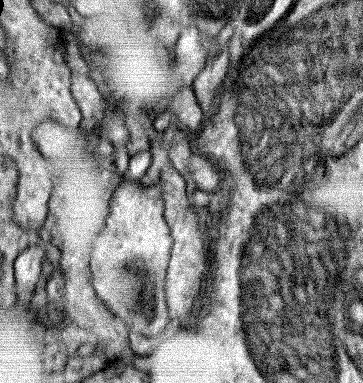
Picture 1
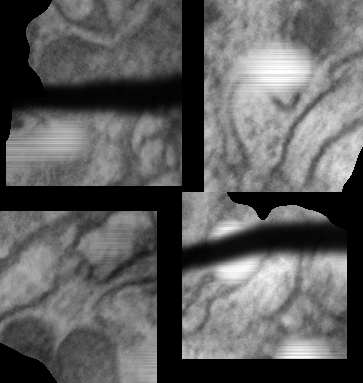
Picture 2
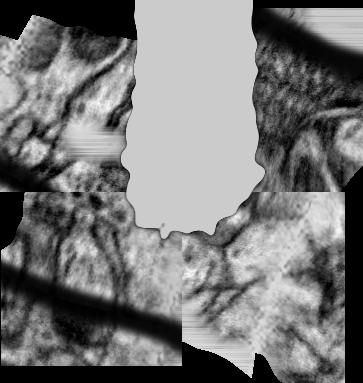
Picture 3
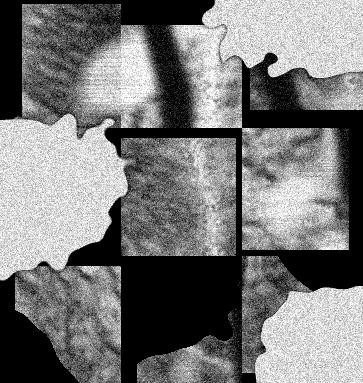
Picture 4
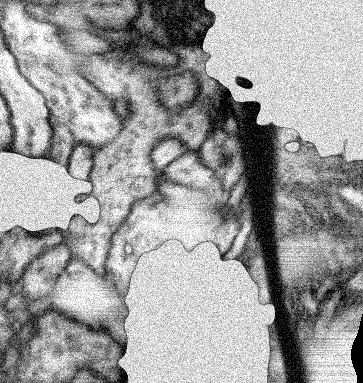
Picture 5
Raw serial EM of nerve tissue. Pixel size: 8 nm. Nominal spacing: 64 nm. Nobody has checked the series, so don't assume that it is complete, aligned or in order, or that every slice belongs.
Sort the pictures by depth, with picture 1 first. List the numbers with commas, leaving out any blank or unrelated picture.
1, 4, 5, 2, 3

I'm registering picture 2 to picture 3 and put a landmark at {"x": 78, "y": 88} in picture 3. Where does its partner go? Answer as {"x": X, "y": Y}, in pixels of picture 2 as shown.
{"x": 46, "y": 300}

